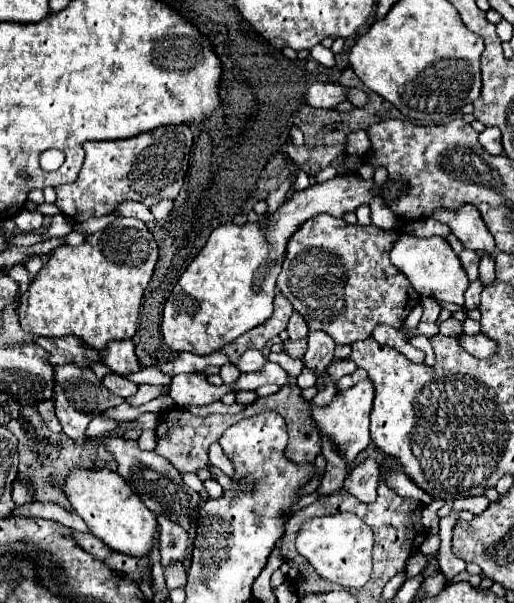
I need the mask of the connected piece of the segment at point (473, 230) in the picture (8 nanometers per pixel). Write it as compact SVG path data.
M464 205L458 211L440 209L440 211L436 211L434 219L446 223L450 227L450 231L454 231L454 235L458 237L458 241L466 249L480 251L486 255L496 253L496 243L492 239L490 231L486 229L484 221L480 219L480 213L476 211L476 207Z

